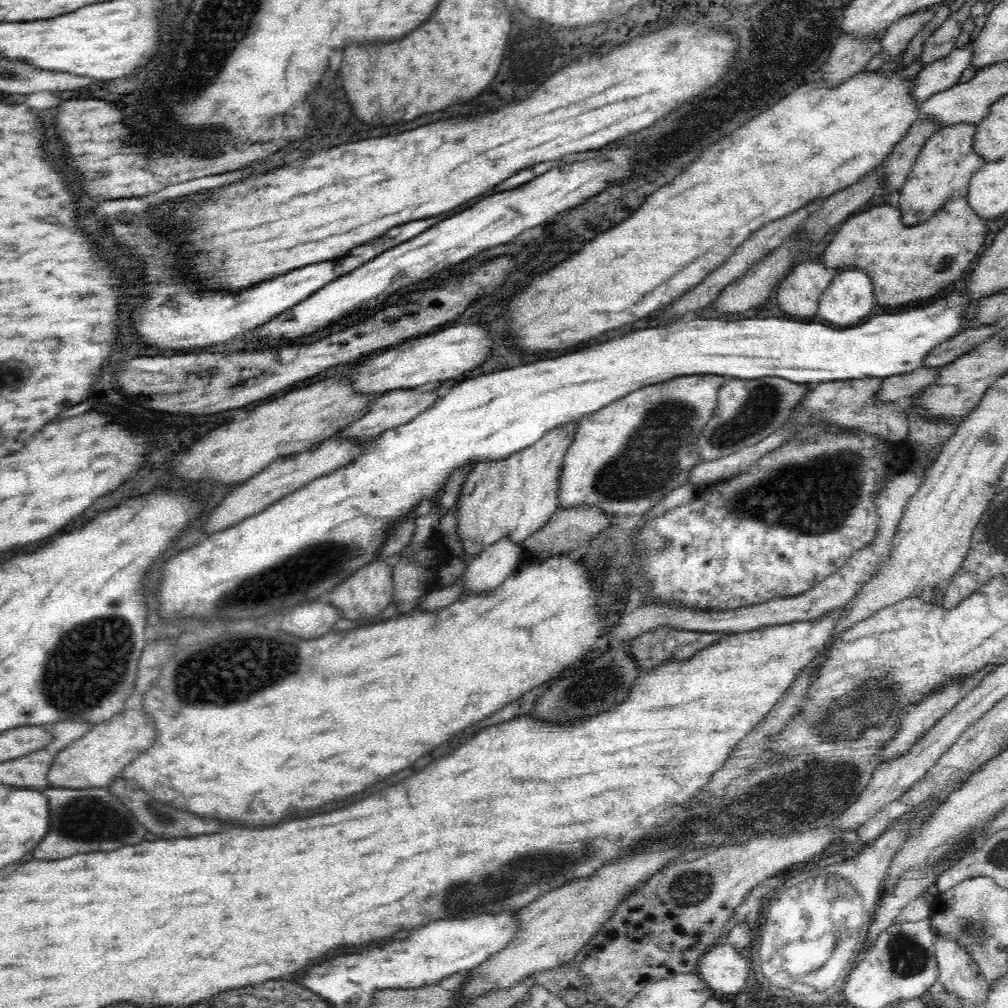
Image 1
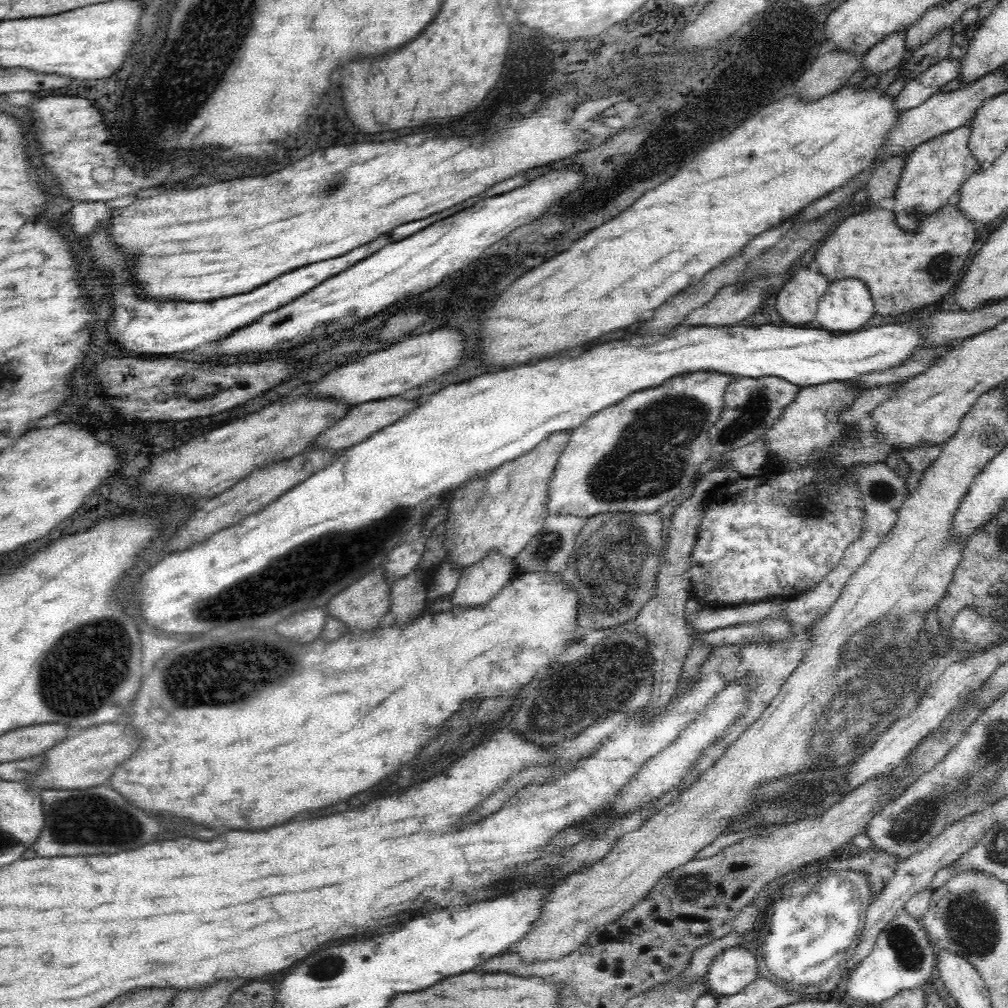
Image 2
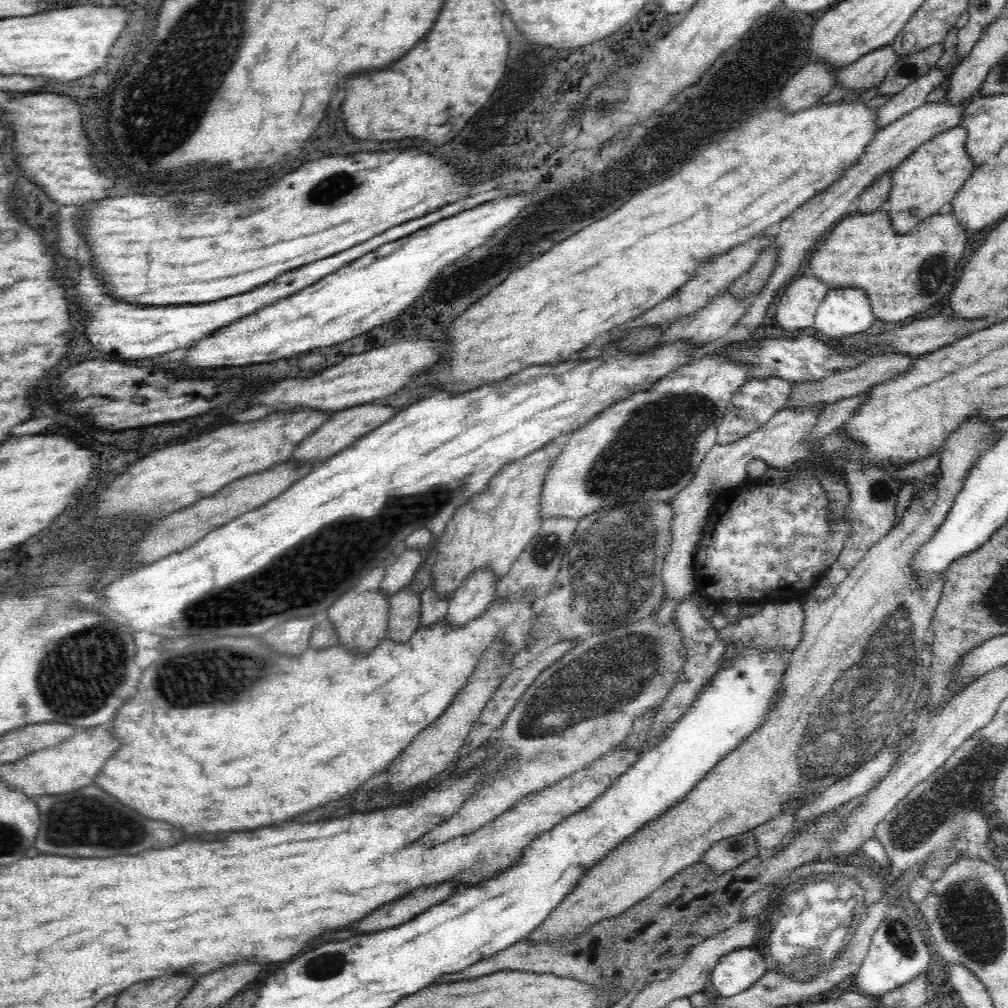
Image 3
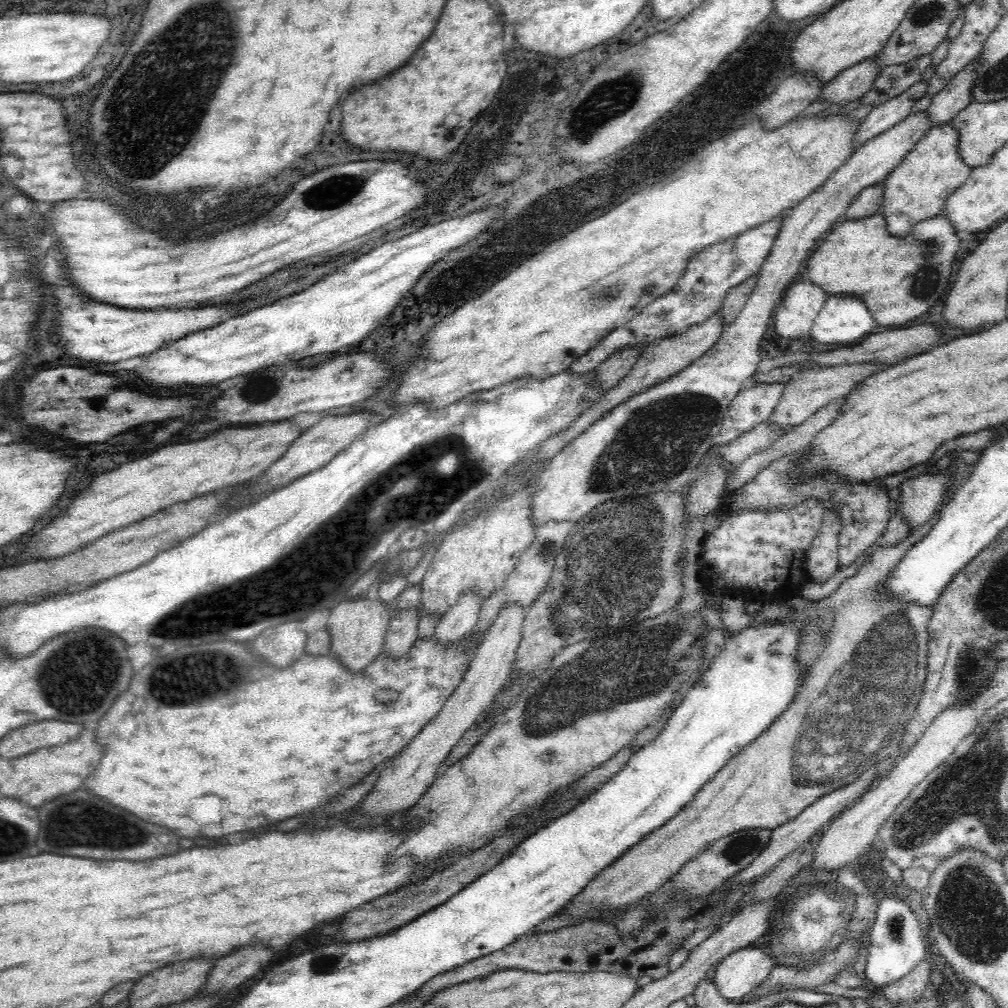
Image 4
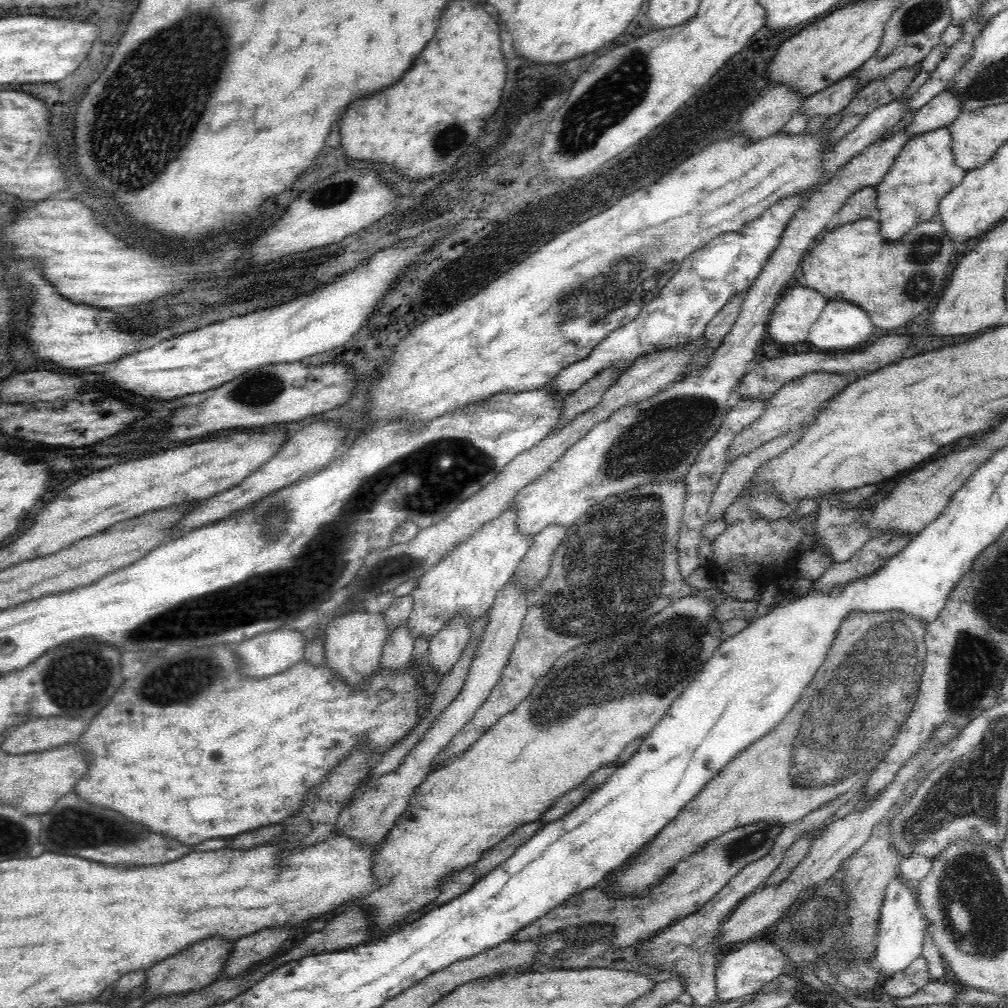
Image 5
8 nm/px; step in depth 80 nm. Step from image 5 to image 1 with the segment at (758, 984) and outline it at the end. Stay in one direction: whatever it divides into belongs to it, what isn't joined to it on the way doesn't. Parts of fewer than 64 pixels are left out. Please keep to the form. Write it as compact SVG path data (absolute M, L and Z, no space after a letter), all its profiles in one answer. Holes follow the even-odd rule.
M728 943L714 944L699 960L696 973L708 988L720 990L724 994L740 992L746 984L748 962Z

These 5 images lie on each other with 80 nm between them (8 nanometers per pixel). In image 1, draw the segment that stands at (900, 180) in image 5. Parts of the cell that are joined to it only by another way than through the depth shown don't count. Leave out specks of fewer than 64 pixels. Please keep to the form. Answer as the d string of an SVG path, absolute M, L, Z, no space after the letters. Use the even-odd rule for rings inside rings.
M956 124L945 126L934 133L913 164L912 170L900 190L899 208L902 222L906 226L914 226L932 218L936 210L940 210L954 194L962 194L960 190L968 190L970 178L985 164L984 159L973 150L973 136L976 124Z

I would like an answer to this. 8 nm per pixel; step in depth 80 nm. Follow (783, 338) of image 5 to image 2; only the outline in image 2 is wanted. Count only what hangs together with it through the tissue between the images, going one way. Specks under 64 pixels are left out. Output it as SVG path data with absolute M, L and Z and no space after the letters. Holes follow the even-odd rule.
M799 268L792 278L780 288L776 310L788 325L808 325L814 323L820 297L824 297L831 283L819 271Z

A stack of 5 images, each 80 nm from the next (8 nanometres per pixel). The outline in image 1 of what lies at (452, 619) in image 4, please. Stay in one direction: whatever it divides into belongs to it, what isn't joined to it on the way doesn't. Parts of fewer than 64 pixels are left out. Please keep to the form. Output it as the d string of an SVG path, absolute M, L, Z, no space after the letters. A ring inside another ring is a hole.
M509 534L486 546L470 560L463 574L465 592L490 592L508 578L519 560L526 556L523 542L515 544Z

